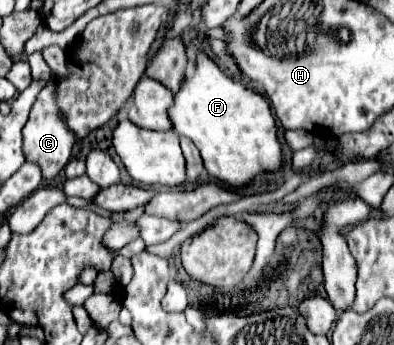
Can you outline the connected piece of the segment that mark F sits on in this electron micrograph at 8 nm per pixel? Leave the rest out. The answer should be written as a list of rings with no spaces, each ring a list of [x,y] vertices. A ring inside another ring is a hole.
[[[197,54],[195,74],[193,78],[185,78],[181,90],[175,94],[175,102],[173,102],[173,108],[169,110],[169,116],[173,118],[173,126],[177,134],[187,136],[199,148],[207,172],[213,178],[233,188],[247,186],[255,176],[265,172],[277,172],[283,166],[283,150],[277,140],[277,124],[271,114],[271,106],[267,98],[255,92],[253,88],[245,84],[237,84],[229,76],[225,76],[219,70],[219,66],[205,54]]]

